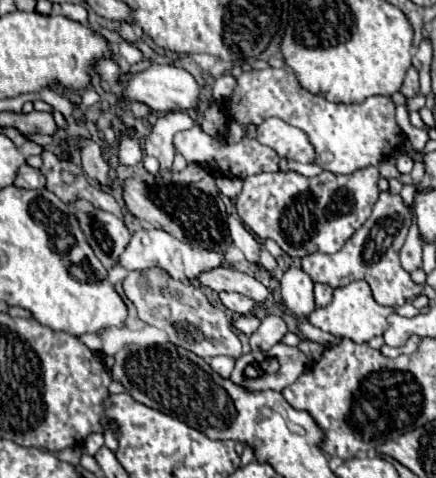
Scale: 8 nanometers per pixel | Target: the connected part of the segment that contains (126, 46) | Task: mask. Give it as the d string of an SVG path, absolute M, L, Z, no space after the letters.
M125 40L119 44L119 56L121 56L125 62L139 62L139 60L145 58L137 46L133 46L133 44L125 42Z

